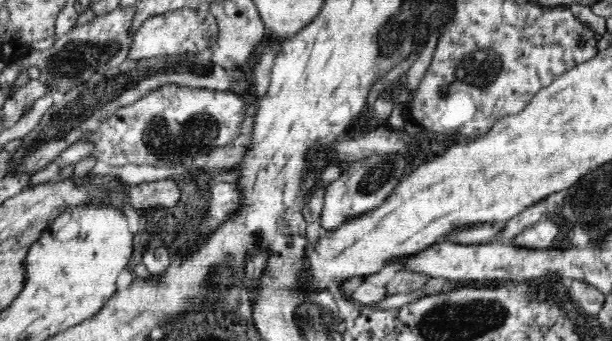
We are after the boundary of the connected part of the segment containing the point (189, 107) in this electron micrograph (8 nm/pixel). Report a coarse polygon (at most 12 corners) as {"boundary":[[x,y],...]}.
{"boundary":[[160,85],[31,175],[172,167],[242,134],[240,95]]}

